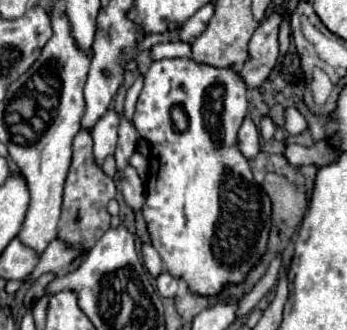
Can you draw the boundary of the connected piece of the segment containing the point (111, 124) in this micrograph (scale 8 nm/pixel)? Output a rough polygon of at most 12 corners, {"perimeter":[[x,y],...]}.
{"perimeter":[[109,109],[91,129],[93,155],[101,165],[115,153],[121,115]]}

